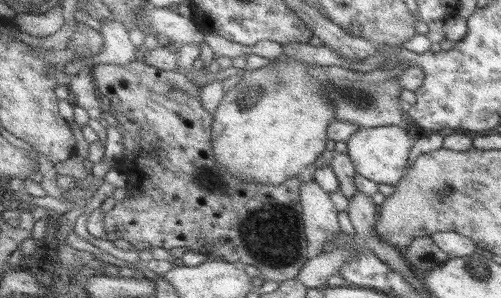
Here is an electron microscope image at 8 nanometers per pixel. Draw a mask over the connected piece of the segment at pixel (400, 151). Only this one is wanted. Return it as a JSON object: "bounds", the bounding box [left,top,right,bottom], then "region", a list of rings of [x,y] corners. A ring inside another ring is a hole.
{"bounds":[348,125,418,186],"region":[[[400,125],[361,129],[348,142],[348,154],[350,158],[354,159],[359,174],[378,182],[378,184],[396,186],[402,182],[410,170],[408,167],[410,154],[412,154],[412,148],[418,142],[417,139],[415,133],[401,128]]]}

